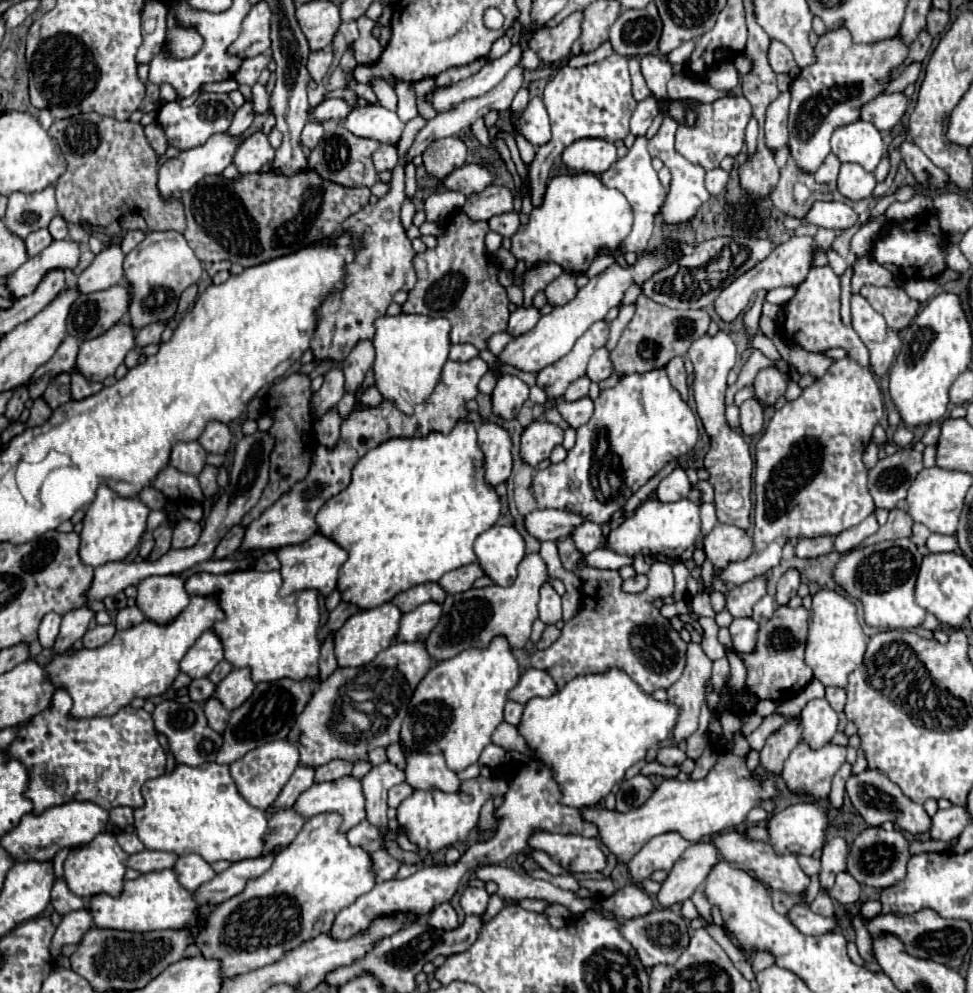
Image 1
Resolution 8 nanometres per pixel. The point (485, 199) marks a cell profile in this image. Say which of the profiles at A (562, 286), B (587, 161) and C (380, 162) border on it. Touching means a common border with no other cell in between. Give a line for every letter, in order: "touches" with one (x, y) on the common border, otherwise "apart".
A: apart
B: apart
C: apart

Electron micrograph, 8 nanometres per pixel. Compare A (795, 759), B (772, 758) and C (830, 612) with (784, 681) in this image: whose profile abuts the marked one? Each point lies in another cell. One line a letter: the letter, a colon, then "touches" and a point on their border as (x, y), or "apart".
A: apart
B: apart
C: touches (804, 647)

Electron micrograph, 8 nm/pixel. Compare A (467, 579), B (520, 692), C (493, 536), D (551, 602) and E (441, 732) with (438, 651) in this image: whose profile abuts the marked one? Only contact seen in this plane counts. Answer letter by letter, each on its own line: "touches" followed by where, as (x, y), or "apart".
A: touches (460, 592)
B: apart
C: touches (514, 578)
D: touches (539, 598)
E: touches (479, 647)

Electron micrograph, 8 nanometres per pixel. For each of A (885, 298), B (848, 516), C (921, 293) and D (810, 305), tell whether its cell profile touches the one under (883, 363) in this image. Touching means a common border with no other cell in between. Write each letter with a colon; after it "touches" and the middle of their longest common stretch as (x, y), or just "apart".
A: touches (879, 313)
B: touches (873, 372)
C: apart
D: touches (862, 343)

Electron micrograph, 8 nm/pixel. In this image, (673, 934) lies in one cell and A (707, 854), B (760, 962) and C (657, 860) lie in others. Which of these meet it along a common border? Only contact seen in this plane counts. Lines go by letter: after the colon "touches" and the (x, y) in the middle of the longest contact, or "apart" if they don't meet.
A: touches (665, 907)
B: apart
C: apart

